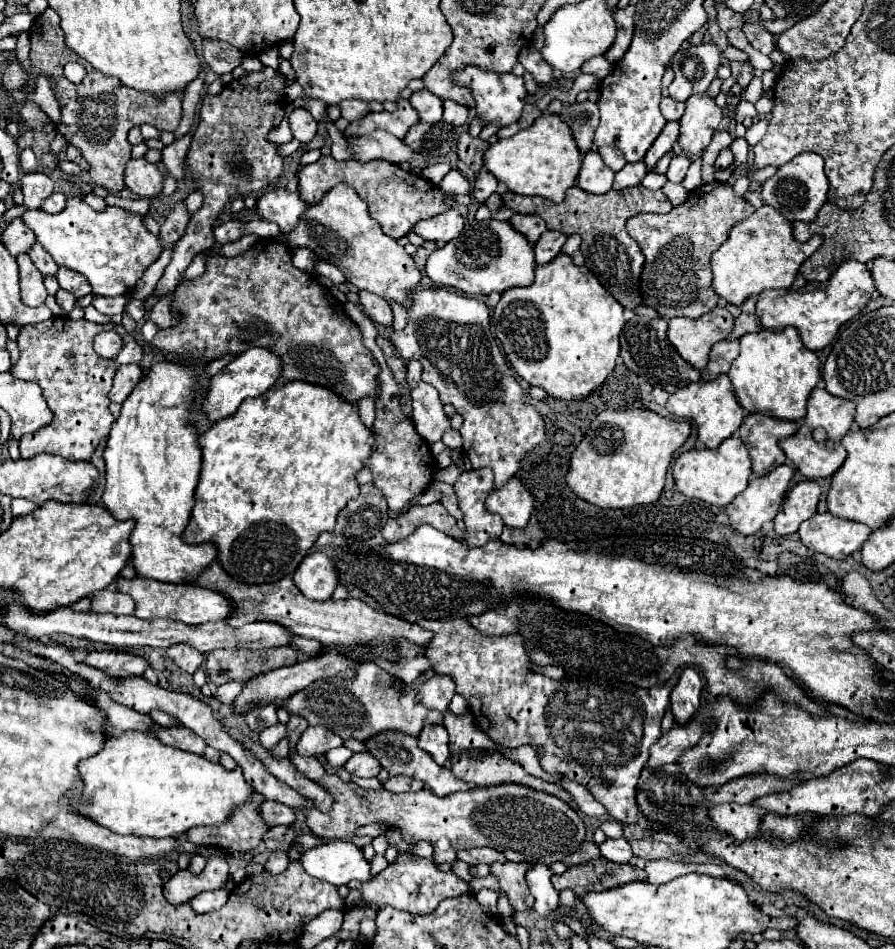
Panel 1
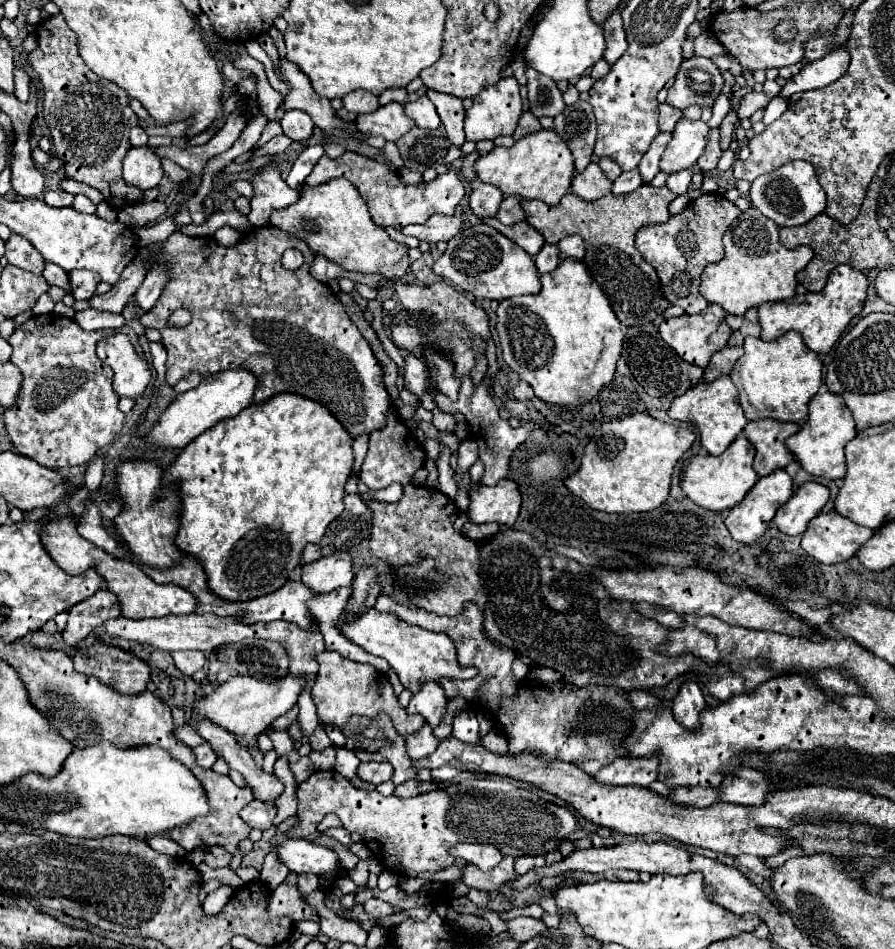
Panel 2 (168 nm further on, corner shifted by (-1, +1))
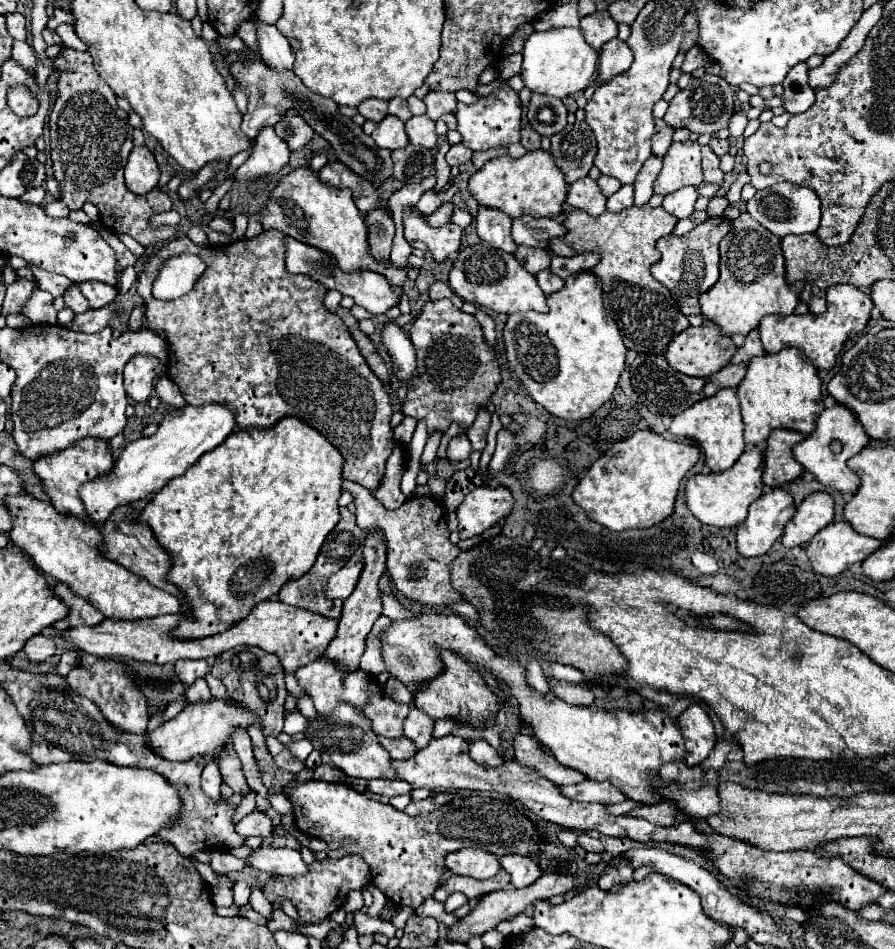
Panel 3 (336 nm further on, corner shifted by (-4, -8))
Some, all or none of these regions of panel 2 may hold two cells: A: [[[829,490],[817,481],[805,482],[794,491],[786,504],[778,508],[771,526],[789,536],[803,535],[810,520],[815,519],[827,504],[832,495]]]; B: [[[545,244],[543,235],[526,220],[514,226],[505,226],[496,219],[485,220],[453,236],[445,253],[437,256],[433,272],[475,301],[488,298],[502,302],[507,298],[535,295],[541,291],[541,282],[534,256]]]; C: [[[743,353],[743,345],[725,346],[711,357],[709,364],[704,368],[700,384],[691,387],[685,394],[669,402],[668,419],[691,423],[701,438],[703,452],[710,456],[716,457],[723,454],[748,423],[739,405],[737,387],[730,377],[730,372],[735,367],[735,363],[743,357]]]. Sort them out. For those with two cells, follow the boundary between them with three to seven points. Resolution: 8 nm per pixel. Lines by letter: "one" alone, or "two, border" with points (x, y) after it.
A: one
B: two, border (484, 221), (495, 227), (528, 255), (533, 257)
C: two, border (729, 375), (721, 375), (710, 382), (702, 381)

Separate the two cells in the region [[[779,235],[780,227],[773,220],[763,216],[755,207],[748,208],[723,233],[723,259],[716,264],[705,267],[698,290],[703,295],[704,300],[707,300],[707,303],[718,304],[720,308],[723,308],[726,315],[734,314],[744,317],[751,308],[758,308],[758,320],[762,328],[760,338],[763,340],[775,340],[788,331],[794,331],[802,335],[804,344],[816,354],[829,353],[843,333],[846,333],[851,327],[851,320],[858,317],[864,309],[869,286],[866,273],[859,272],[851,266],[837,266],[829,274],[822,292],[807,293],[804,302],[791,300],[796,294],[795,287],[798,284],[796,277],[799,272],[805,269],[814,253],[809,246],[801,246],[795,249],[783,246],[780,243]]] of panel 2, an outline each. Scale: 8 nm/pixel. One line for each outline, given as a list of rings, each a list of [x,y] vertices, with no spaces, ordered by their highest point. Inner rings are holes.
[[[755,207],[748,208],[723,233],[723,259],[705,267],[699,283],[699,292],[707,303],[718,304],[726,315],[744,317],[751,308],[766,302],[784,302],[795,296],[799,272],[813,258],[813,249],[801,246],[789,249],[779,240],[780,227],[763,216]]]
[[[841,265],[831,271],[823,291],[807,293],[804,302],[790,299],[761,304],[758,306],[758,320],[762,328],[760,338],[766,341],[775,340],[788,331],[794,331],[802,335],[804,344],[816,354],[829,353],[843,333],[851,327],[851,320],[863,311],[868,295],[867,279],[866,273]]]

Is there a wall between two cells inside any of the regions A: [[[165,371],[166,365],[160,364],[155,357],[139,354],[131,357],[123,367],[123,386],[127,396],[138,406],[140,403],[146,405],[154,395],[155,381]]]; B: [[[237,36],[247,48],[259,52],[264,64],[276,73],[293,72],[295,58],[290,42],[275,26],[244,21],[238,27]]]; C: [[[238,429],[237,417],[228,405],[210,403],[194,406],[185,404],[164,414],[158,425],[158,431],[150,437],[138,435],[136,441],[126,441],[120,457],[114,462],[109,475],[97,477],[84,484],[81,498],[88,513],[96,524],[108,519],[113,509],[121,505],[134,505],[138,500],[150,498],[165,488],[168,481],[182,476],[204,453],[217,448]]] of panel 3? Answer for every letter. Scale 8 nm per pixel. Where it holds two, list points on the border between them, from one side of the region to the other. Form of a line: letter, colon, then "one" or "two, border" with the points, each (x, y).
A: one
B: two, border (255, 24), (257, 38), (259, 51)
C: one

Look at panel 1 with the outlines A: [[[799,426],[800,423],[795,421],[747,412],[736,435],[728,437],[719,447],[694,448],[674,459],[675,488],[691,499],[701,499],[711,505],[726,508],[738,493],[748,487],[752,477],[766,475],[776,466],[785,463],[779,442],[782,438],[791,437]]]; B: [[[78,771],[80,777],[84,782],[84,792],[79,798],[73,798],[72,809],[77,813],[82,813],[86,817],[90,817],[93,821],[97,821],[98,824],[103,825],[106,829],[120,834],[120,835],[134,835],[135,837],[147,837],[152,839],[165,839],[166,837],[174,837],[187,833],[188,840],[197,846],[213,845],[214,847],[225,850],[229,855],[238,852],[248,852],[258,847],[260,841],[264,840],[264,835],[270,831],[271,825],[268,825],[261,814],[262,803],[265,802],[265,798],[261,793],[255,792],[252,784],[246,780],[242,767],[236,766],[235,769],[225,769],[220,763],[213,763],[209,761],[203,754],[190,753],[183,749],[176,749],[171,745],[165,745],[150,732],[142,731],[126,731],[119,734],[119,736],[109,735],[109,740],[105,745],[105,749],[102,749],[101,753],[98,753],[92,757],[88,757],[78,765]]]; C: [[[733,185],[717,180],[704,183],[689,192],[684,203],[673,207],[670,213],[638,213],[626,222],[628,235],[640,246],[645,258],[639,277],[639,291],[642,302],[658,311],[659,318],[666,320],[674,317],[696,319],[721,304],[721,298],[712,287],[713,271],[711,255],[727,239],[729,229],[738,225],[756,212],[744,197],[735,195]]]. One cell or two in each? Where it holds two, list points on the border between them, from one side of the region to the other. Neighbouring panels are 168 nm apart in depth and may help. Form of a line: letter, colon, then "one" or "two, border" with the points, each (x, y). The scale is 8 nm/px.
A: two, border (736, 434), (747, 450), (750, 458), (750, 467), (754, 475)
B: two, border (254, 791), (249, 802), (243, 804), (224, 823), (193, 826), (187, 832)
C: one

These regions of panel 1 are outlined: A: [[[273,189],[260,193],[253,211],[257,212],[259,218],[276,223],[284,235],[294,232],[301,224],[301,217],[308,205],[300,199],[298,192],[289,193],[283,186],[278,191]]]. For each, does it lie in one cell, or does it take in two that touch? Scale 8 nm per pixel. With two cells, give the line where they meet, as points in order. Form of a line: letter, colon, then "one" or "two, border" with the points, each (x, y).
A: one

